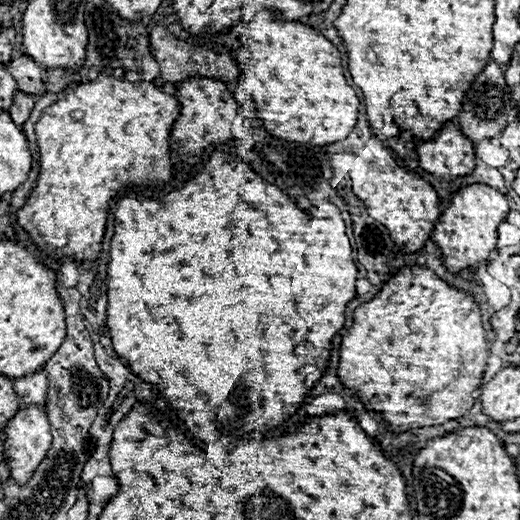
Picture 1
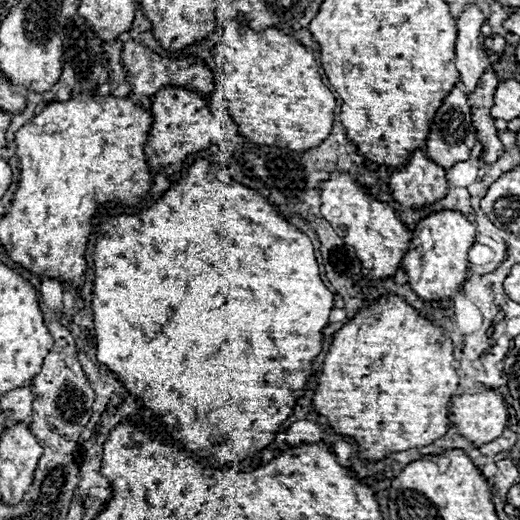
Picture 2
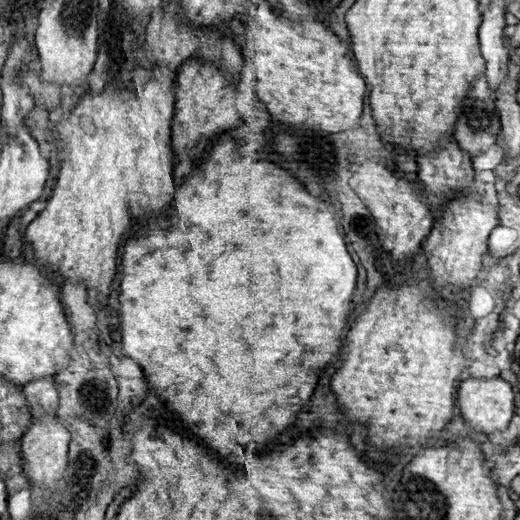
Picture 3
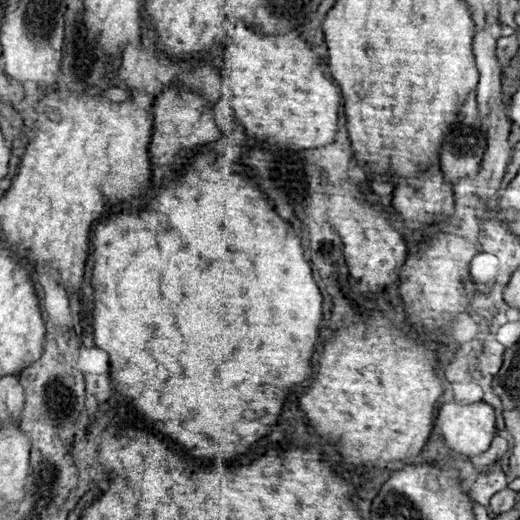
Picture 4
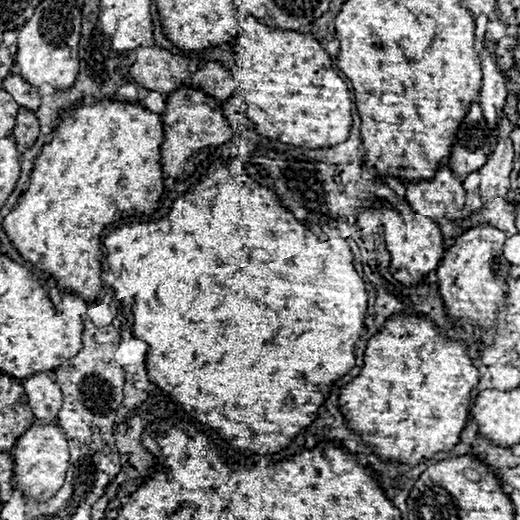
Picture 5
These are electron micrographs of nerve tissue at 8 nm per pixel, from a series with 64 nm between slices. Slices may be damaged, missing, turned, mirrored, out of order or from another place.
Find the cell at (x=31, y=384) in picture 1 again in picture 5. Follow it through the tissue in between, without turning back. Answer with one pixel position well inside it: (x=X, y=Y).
(x=45, y=398)

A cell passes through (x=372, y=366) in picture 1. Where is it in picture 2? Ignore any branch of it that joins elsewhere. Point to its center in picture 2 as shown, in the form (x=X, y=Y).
(x=386, y=384)

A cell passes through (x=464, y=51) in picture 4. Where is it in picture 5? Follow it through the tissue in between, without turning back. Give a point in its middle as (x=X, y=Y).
(x=409, y=46)

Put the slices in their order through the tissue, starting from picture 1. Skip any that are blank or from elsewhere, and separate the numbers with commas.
1, 2, 3, 4, 5

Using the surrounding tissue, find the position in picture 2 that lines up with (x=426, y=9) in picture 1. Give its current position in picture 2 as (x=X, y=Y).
(x=400, y=8)

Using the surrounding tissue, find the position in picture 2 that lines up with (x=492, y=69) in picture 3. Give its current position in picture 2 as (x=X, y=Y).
(x=468, y=84)

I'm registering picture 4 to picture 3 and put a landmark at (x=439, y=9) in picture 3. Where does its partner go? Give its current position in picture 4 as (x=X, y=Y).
(x=430, y=18)

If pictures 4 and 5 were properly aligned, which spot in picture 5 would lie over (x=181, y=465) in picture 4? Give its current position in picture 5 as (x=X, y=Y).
(x=223, y=456)

